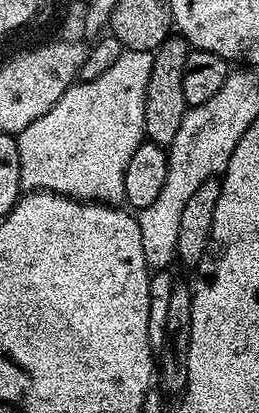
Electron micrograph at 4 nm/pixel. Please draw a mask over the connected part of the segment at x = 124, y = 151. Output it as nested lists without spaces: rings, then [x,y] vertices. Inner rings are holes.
[[[124,50],[120,54],[116,66],[112,66],[112,70],[100,74],[100,78],[82,80],[71,84],[70,88],[56,102],[56,106],[52,106],[52,110],[48,110],[48,114],[40,114],[40,118],[36,118],[36,122],[32,122],[32,126],[28,129],[31,156],[28,156],[28,159],[23,158],[20,162],[20,182],[23,189],[30,192],[55,192],[61,196],[68,196],[72,200],[83,202],[97,202],[111,206],[121,205],[126,198],[124,194],[124,170],[128,170],[128,158],[132,158],[132,154],[136,154],[136,150],[144,143],[144,98],[148,90],[148,78],[152,74],[153,61],[154,54],[152,52],[127,52]]]

